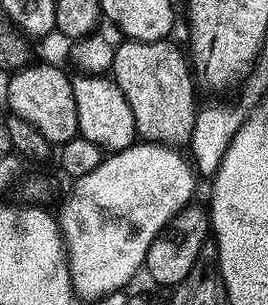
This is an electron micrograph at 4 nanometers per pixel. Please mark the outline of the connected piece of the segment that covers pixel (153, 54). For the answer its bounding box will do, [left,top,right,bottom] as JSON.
[112,41,198,148]

